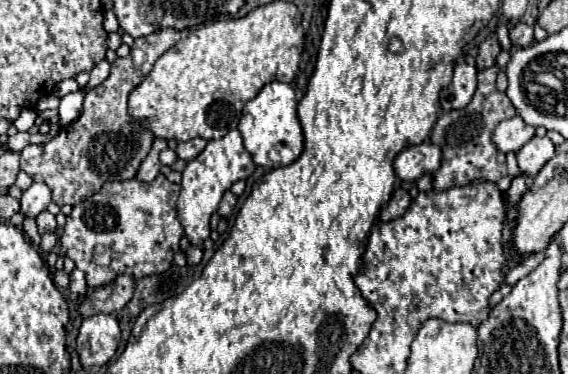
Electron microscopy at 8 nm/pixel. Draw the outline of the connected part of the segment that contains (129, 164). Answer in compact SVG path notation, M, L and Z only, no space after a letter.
M159 28L157 32L135 40L127 58L117 58L111 66L109 78L93 88L83 102L81 116L69 126L61 126L59 134L45 144L29 144L21 152L21 170L33 180L45 182L53 192L53 202L79 204L83 198L95 194L107 180L129 180L135 176L141 160L153 146L153 132L131 118L129 94L143 82L151 72L155 60L167 52L181 32L175 28Z

